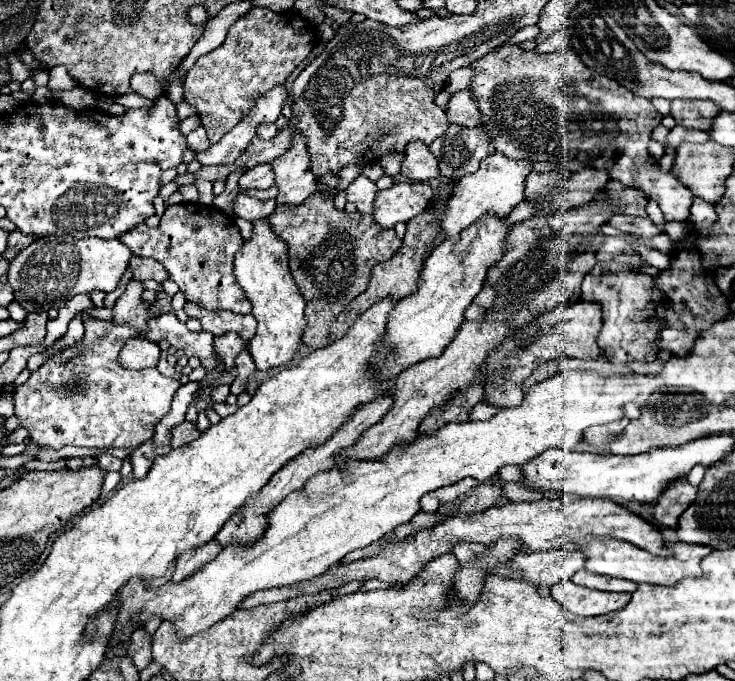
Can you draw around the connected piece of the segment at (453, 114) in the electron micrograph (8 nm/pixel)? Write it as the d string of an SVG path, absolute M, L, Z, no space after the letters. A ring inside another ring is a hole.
M470 90L452 94L446 116L448 116L448 122L460 124L460 126L478 126L482 122L482 114L476 108L476 100L472 98Z

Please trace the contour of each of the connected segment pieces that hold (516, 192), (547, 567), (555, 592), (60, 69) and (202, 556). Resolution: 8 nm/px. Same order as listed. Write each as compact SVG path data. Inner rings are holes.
M500 152L486 156L480 162L480 170L476 174L470 174L458 180L454 194L446 204L446 210L442 216L442 228L446 238L456 240L456 236L472 222L476 222L484 212L488 212L488 208L492 208L494 212L500 212L500 216L508 216L512 208L524 200L524 182L530 172L532 172L532 160L528 158L508 160Z
M552 550L552 552L534 552L532 556L514 556L512 568L522 572L522 576L534 584L554 584L558 580L570 578L576 570L584 568L586 558L580 552L564 552L564 550Z
M570 580L554 584L550 586L550 590L552 590L552 596L564 608L582 616L594 616L594 614L620 610L632 596L628 592L600 592L600 590L582 588Z
M54 66L48 70L48 74L50 74L50 82L48 82L50 90L72 90L76 86L76 80L68 76L64 66Z
M216 540L204 544L204 548L196 548L196 552L186 552L184 556L180 556L180 560L176 562L176 572L172 582L182 582L186 578L190 578L192 574L196 574L198 570L204 568L204 564L208 564L210 560L214 560L220 552L220 544L216 544Z

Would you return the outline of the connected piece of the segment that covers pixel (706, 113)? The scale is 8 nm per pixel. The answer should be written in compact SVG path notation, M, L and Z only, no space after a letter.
M672 100L672 116L676 124L694 128L694 130L704 130L708 128L708 120L716 116L718 106L712 100Z

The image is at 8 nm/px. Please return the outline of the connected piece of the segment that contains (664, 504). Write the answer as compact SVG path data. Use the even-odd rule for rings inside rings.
M686 478L674 480L654 502L654 518L658 524L674 528L680 514L696 500L698 486L692 486Z

